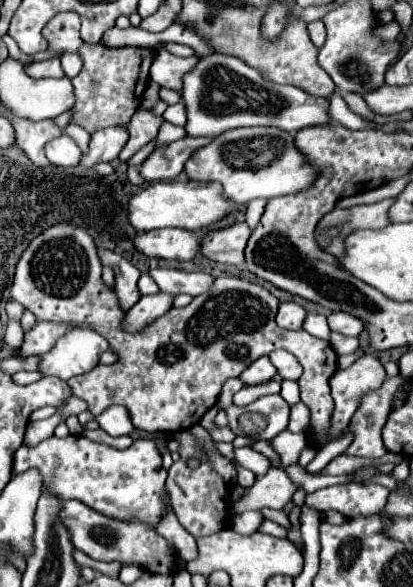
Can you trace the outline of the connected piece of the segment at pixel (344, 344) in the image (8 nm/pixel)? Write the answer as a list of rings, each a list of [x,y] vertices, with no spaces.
[[[331,331],[331,335],[329,335],[329,341],[331,341],[331,347],[337,351],[337,355],[353,353],[353,351],[359,347],[359,341],[357,341],[357,337],[347,337],[347,335],[343,335],[343,333],[337,333],[337,331]]]

